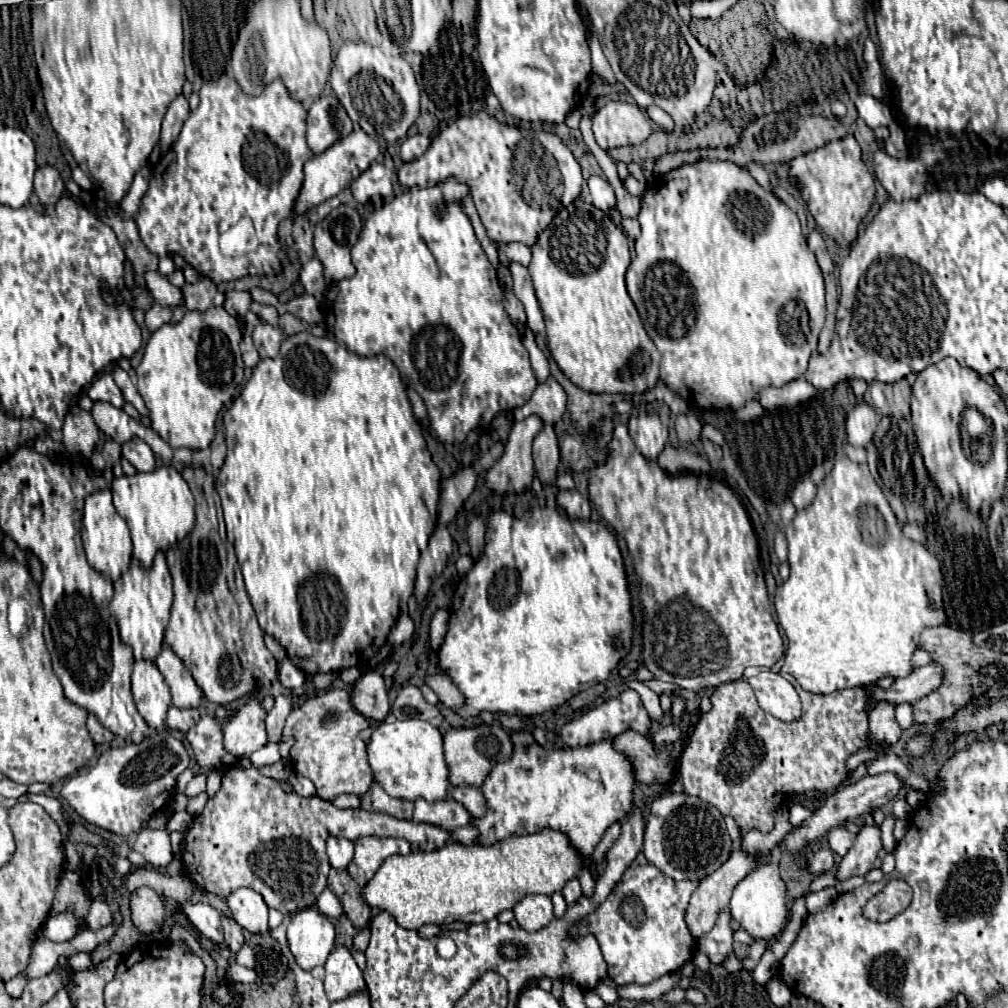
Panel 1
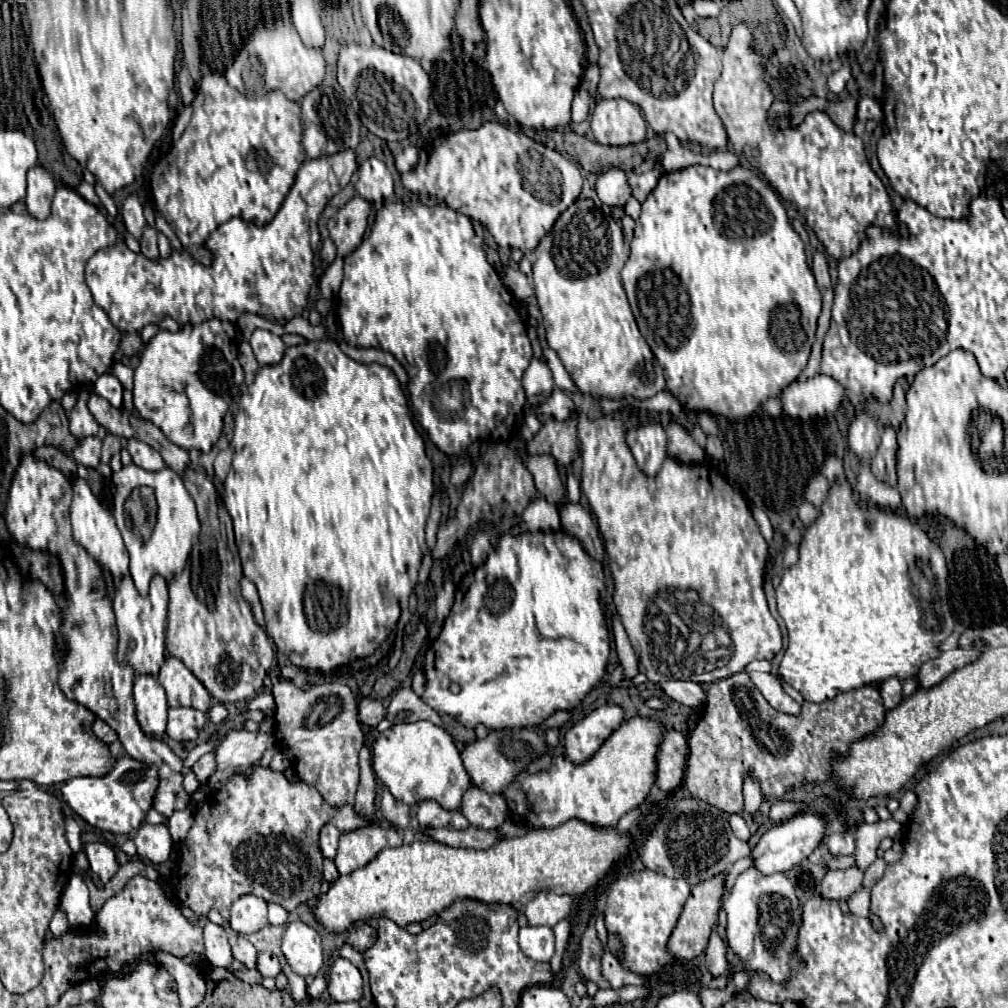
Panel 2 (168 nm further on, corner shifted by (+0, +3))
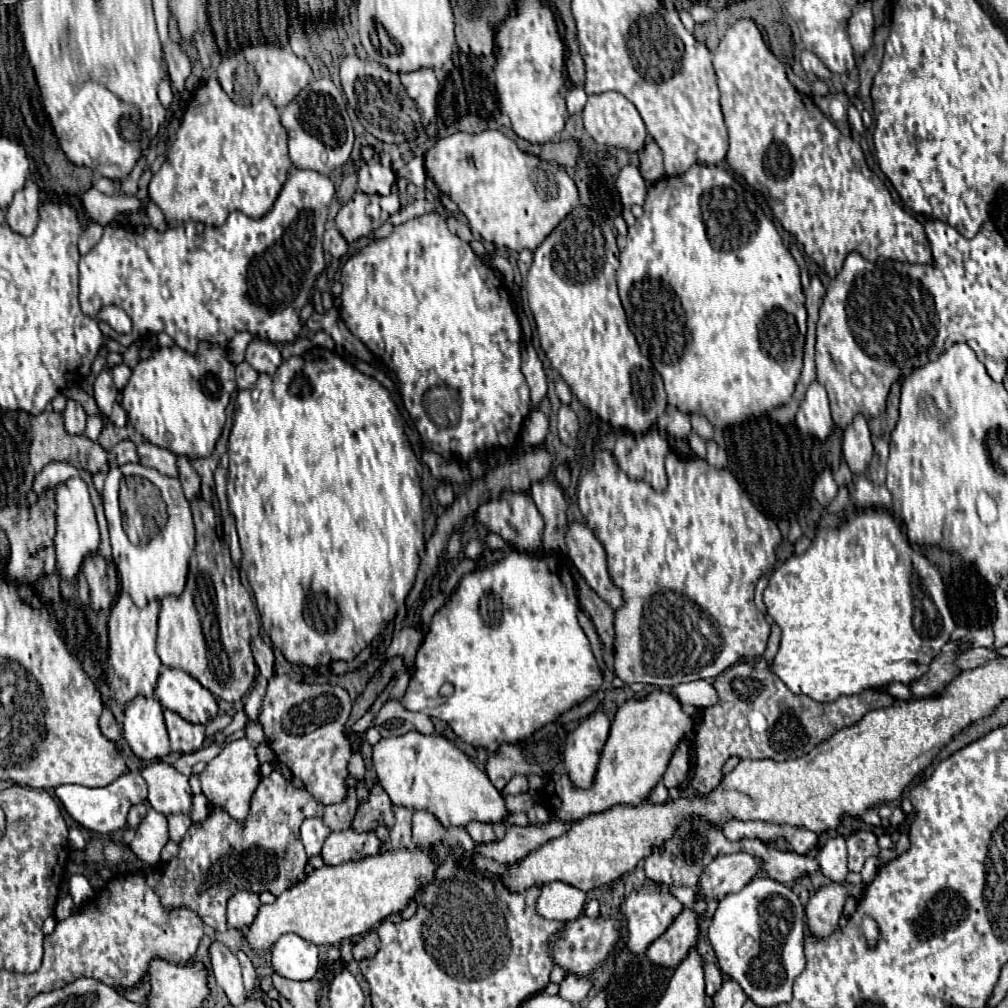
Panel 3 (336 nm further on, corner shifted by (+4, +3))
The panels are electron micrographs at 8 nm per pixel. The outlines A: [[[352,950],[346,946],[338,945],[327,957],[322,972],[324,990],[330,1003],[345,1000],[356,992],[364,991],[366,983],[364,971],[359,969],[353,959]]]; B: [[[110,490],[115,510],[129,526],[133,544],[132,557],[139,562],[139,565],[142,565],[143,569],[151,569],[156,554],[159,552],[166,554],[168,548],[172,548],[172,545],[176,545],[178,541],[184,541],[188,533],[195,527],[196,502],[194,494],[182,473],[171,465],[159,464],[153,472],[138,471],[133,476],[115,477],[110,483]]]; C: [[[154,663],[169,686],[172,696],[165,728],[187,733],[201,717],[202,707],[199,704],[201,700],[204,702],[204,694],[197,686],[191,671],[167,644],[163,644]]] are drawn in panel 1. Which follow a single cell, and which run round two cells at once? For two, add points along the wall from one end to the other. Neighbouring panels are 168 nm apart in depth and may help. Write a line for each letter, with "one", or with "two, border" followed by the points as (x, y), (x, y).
A: one
B: one
C: two, border (172, 705), (178, 708), (197, 708), (200, 710)

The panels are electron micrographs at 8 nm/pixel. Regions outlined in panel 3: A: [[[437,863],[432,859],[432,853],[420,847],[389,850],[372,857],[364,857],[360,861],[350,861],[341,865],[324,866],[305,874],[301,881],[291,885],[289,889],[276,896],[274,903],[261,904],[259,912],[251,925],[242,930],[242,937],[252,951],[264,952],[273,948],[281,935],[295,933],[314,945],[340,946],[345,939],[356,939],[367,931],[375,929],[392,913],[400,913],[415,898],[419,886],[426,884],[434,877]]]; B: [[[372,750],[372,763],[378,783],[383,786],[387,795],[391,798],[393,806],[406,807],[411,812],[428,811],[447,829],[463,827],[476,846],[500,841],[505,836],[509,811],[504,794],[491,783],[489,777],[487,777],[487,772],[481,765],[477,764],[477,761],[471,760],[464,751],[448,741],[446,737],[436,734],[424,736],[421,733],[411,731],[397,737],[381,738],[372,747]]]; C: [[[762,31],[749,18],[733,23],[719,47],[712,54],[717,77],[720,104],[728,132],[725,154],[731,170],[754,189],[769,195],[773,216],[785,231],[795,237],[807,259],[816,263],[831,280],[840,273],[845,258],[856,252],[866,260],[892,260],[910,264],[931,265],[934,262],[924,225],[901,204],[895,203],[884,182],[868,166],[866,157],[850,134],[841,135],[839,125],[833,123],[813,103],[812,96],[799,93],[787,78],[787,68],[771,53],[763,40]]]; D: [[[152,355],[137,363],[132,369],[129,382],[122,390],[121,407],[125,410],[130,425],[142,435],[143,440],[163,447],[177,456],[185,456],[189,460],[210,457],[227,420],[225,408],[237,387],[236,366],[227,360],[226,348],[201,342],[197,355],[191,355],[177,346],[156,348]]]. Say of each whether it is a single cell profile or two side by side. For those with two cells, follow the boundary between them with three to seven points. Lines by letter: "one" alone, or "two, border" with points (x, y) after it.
A: one
B: two, border (505, 824), (502, 822), (478, 822), (473, 820), (463, 827)
C: one
D: one

